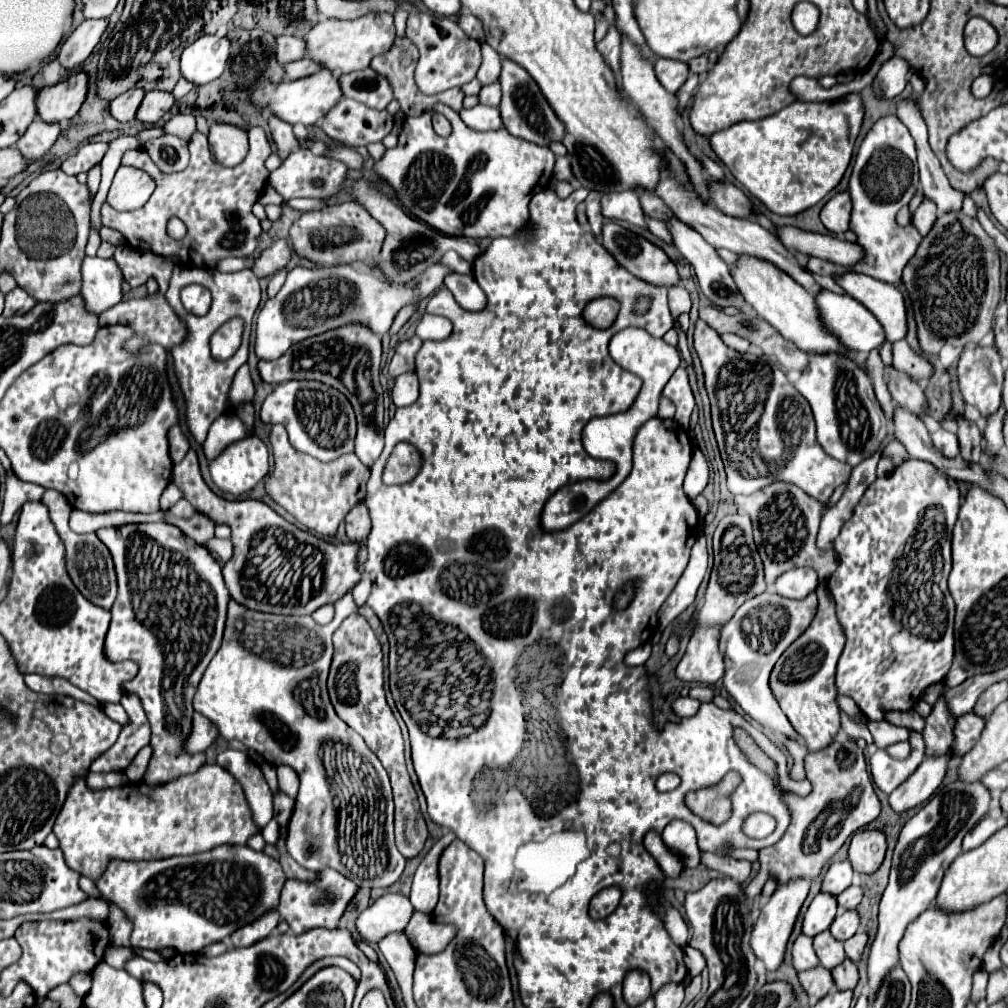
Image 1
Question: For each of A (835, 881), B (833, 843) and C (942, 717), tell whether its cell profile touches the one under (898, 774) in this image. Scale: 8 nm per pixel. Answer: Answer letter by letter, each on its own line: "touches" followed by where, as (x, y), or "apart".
A: apart
B: touches (868, 769)
C: touches (924, 743)

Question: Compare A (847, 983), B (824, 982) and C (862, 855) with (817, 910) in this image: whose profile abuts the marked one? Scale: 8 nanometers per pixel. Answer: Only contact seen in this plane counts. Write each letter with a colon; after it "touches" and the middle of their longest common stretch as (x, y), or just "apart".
A: apart
B: apart
C: apart

